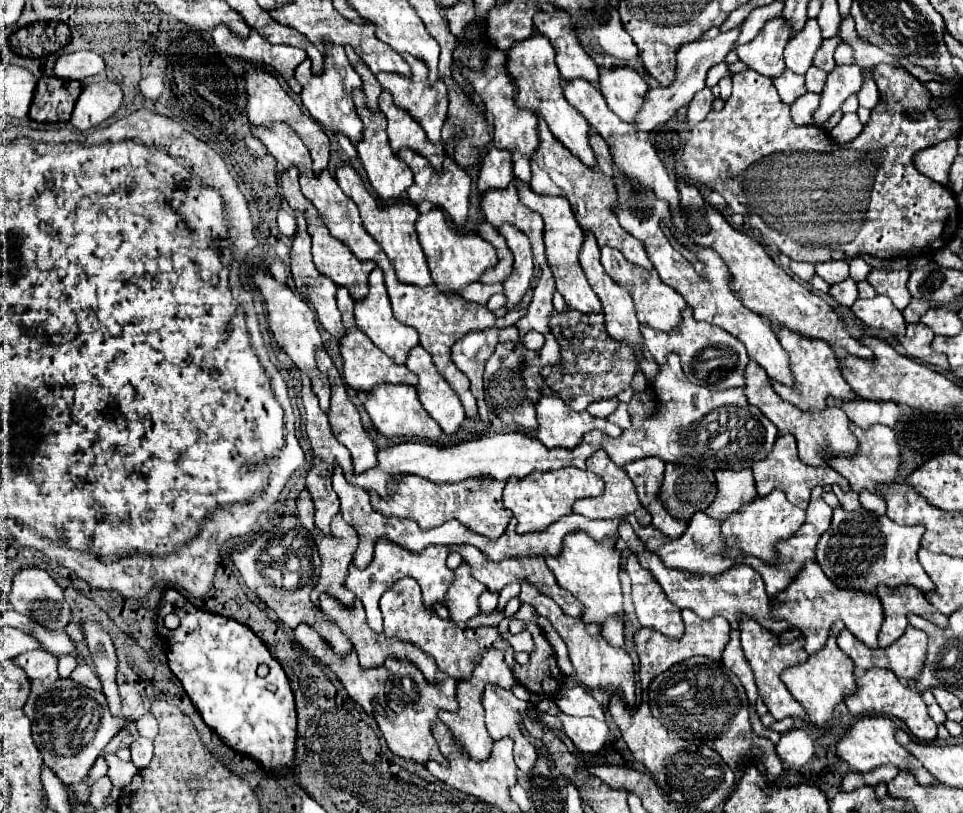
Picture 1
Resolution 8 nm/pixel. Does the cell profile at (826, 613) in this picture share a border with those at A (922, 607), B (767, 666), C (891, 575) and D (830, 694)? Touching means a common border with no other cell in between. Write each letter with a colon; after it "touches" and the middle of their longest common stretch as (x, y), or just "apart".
A: touches (882, 621)
B: touches (803, 646)
C: touches (838, 586)
D: touches (828, 635)

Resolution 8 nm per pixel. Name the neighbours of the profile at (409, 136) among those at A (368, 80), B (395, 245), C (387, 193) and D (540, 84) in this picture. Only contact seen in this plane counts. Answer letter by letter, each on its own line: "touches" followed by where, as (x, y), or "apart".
A: touches (378, 100)
B: apart
C: touches (386, 132)
D: apart

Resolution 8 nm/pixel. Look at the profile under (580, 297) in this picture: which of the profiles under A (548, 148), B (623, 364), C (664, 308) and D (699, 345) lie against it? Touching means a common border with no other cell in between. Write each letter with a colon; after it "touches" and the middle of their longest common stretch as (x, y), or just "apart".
A: touches (563, 197)
B: touches (585, 312)
C: apart
D: apart

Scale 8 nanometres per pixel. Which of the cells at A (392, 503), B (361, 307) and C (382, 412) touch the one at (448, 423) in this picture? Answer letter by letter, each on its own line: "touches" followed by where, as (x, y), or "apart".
A: apart
B: touches (409, 352)
C: touches (427, 412)

